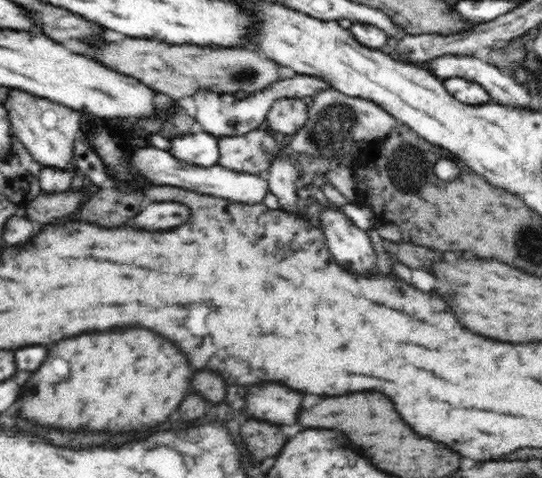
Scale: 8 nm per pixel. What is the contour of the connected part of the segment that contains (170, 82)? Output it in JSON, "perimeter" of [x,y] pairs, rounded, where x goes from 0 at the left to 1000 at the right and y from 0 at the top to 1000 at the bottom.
{"perimeter":[[[231,82],[220,90],[186,90],[168,94],[157,117],[172,119],[175,130],[190,132],[197,140],[208,140],[220,153],[231,153],[277,182],[282,190],[304,195],[308,203],[327,215],[341,201],[356,201],[363,190],[395,190],[408,197],[432,197],[437,190],[454,190],[461,203],[478,188],[487,188],[504,172],[517,167],[513,138],[502,126],[482,123],[478,111],[458,100],[411,103],[411,98],[356,98],[356,94],[308,94],[282,82]]]}

